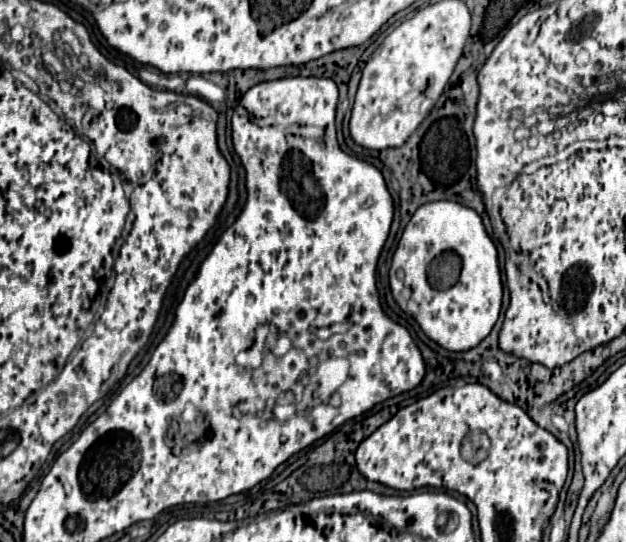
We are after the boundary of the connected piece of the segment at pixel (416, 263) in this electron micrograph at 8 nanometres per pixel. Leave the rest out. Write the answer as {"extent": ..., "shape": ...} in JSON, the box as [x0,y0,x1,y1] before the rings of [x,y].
{"extent":[390,200,502,352],"shape":[[[452,200],[422,204],[410,218],[390,266],[390,288],[404,312],[416,318],[422,330],[442,348],[462,352],[478,346],[494,328],[502,306],[502,278],[498,250],[476,210]]]}

